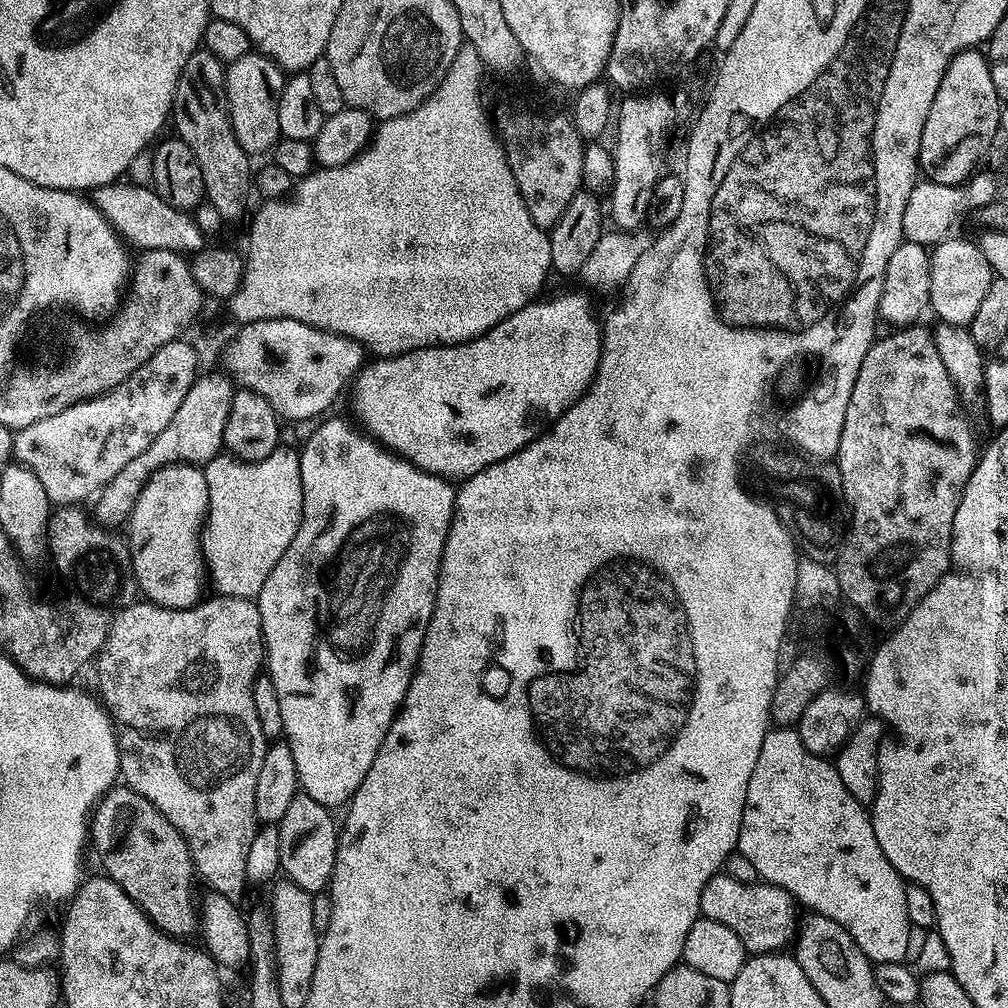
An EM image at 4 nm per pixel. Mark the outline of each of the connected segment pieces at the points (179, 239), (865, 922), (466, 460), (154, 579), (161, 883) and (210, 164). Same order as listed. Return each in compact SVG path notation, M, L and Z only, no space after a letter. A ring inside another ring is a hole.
M131 182L107 184L95 189L94 203L129 245L134 244L144 252L170 250L195 254L203 252L206 247L206 234L196 225L193 213L176 209L151 187Z
M773 727L762 742L758 762L754 762L754 774L750 774L750 782L746 786L746 806L742 814L740 837L736 846L747 861L754 866L757 877L763 883L773 884L776 888L786 890L797 905L805 904L809 913L817 912L838 922L838 926L846 929L850 938L854 938L854 942L858 942L858 950L862 950L862 954L866 954L866 958L872 961L873 965L899 964L909 959L908 947L912 944L914 929L910 922L910 914L906 914L906 881L898 874L898 870L894 870L894 866L890 866L890 858L886 858L886 854L882 854L882 846L878 846L878 838L874 838L874 826L869 809L860 804L858 798L854 798L854 794L850 794L850 790L846 790L846 786L842 786L842 778L838 778L835 763L829 762L825 757L815 756L810 750L806 750L799 731L795 727Z
M564 292L561 296L556 296L553 300L537 298L532 303L527 304L522 310L510 314L498 326L494 326L488 332L483 332L481 336L475 336L472 340L467 340L465 344L446 344L443 348L423 348L407 352L401 356L391 358L380 358L367 366L361 367L355 381L356 388L356 412L364 422L363 427L367 433L383 444L389 452L402 457L416 468L423 472L432 472L436 476L443 476L449 482L463 482L469 480L474 474L510 458L518 450L522 450L532 440L536 439L541 432L551 429L552 423L570 406L574 406L588 393L588 387L592 385L592 379L596 377L598 362L602 354L602 342L604 334L602 331L602 320L592 309L592 304L580 292Z
M167 464L165 468L160 468L157 472L147 480L142 486L142 494L138 494L138 498L134 502L132 512L128 515L126 521L126 543L128 546L127 555L130 557L130 572L134 577L136 575L136 584L144 591L143 599L145 601L157 604L163 608L190 608L194 604L199 604L202 599L204 584L206 588L206 565L204 563L200 550L200 534L204 531L204 522L208 514L208 487L206 486L206 478L204 477L203 467L194 464Z
M127 786L115 787L96 806L90 822L90 834L93 843L96 842L97 848L104 852L103 871L108 879L122 886L122 890L144 911L155 928L173 938L186 938L200 928L198 896L196 900L198 877L188 844L184 835L149 800L142 798L142 794L133 792Z
M198 50L194 54L190 54L190 62L186 62L186 66L178 78L178 86L174 90L170 124L171 127L176 127L175 135L193 151L194 158L197 159L198 167L202 172L207 203L212 204L218 210L218 214L222 214L225 222L232 222L243 214L244 207L248 204L248 188L250 192L254 184L254 168L252 170L252 164L248 161L251 160L249 153L242 150L242 146L234 134L230 106L226 98L225 71L226 65L207 50Z

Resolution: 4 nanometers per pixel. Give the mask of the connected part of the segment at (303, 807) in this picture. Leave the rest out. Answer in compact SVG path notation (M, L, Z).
M298 794L294 802L290 802L290 807L286 809L286 814L282 814L280 819L280 837L282 846L280 847L280 872L285 876L287 883L298 886L302 890L310 893L325 891L332 883L332 871L336 861L336 842L338 839L338 824L332 821L333 813L324 808L314 798Z

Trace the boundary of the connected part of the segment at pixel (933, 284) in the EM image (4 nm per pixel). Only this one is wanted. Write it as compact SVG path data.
M941 240L930 252L930 298L931 311L936 311L936 320L946 324L971 325L982 298L990 290L994 273L990 262L982 255L979 243L968 240Z

